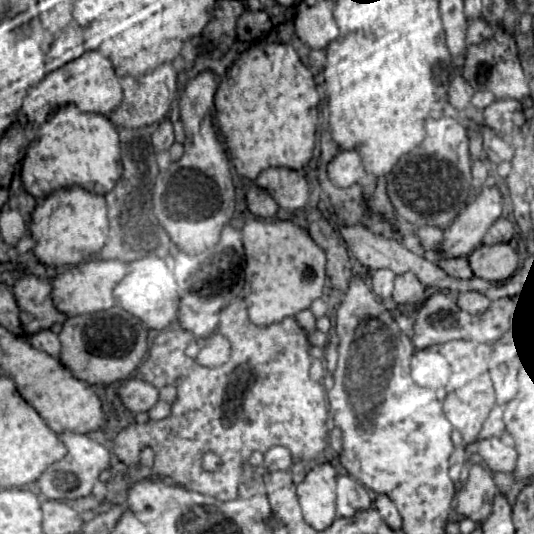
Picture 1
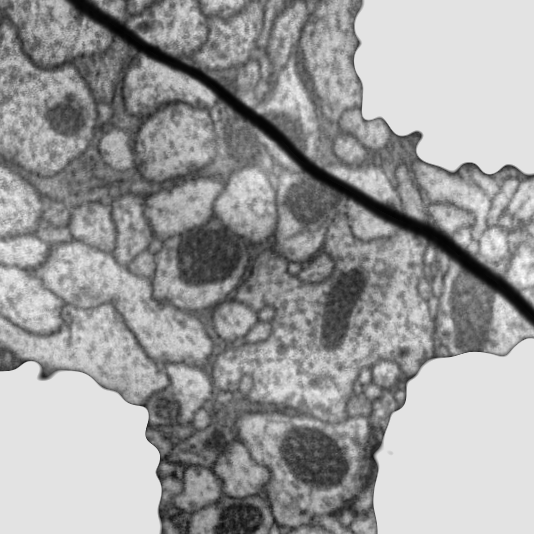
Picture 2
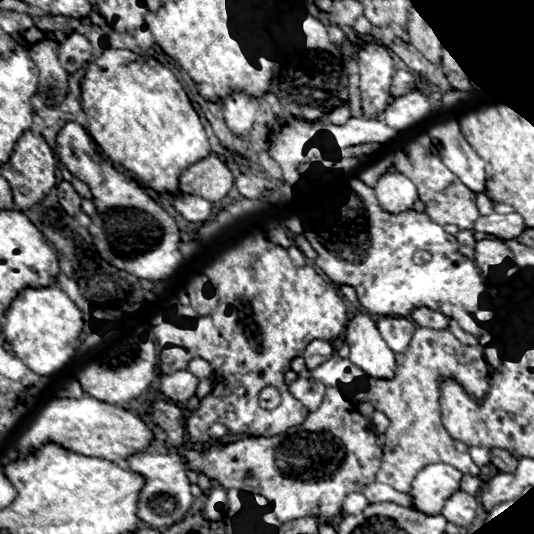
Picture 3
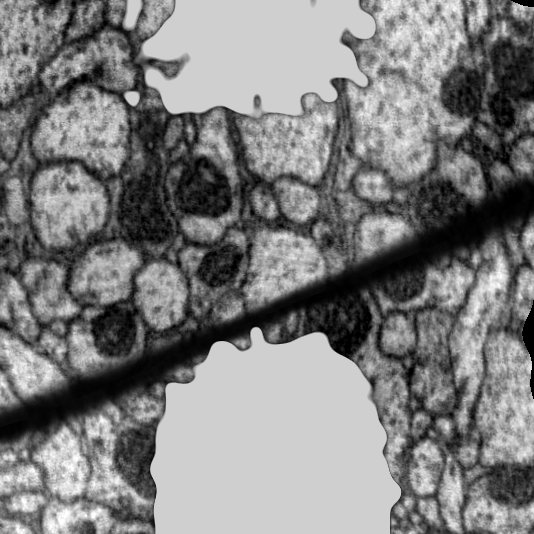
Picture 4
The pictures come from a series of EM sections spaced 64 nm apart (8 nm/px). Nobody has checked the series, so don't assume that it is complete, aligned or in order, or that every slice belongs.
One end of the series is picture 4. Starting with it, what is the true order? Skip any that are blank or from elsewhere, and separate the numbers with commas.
4, 3, 1, 2

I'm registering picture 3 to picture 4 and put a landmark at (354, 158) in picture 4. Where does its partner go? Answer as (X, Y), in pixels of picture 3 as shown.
(214, 99)

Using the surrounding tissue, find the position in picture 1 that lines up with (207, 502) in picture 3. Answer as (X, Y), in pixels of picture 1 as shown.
(97, 503)

